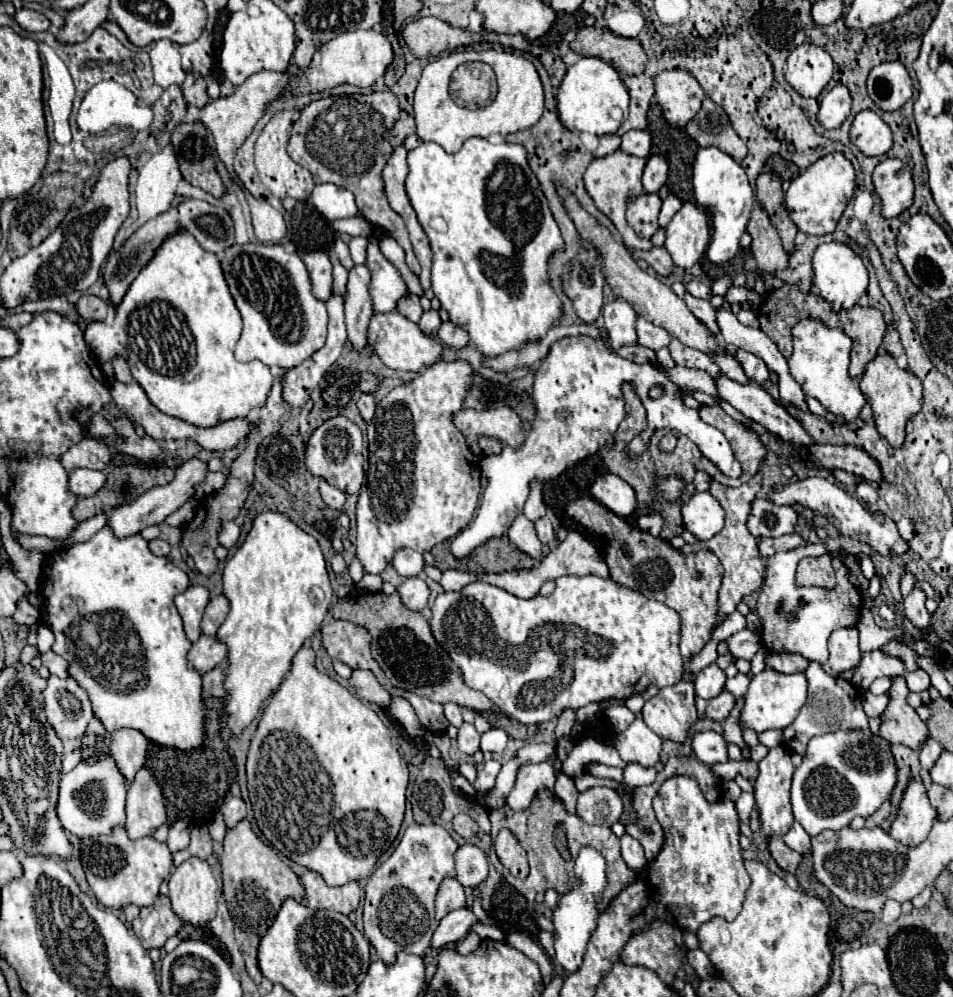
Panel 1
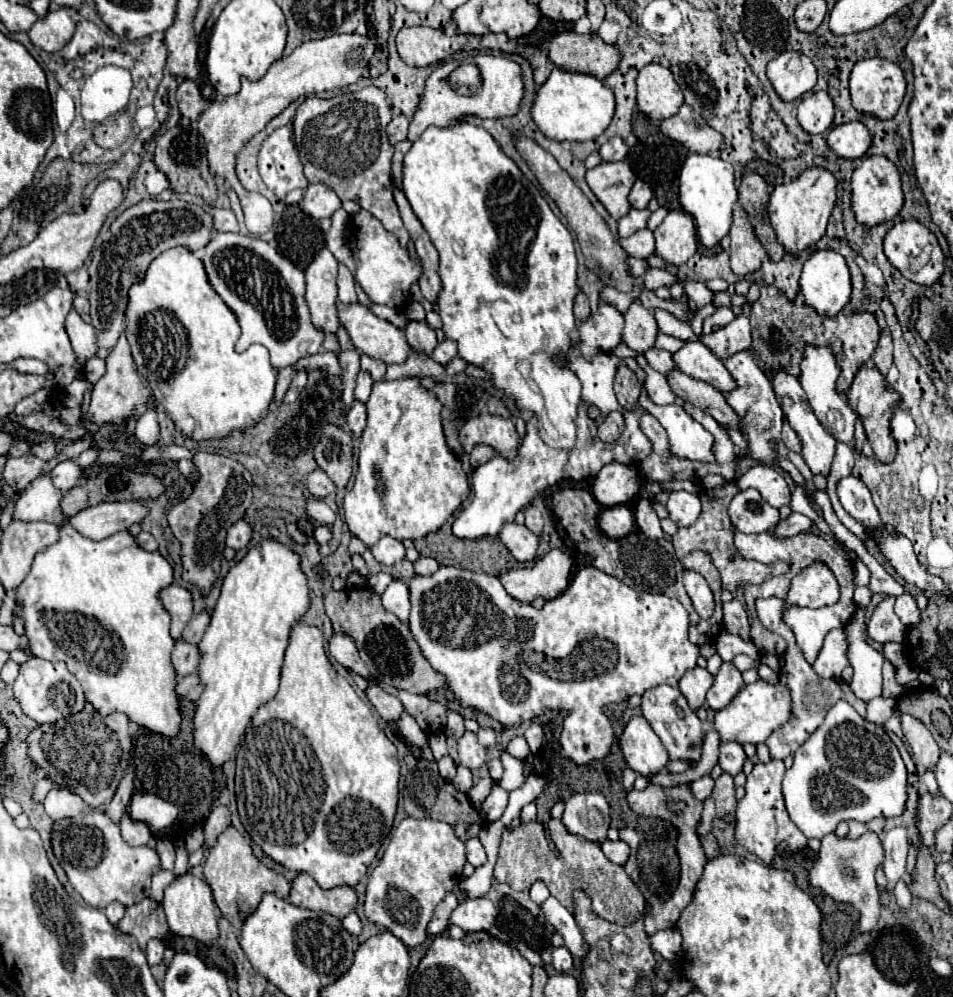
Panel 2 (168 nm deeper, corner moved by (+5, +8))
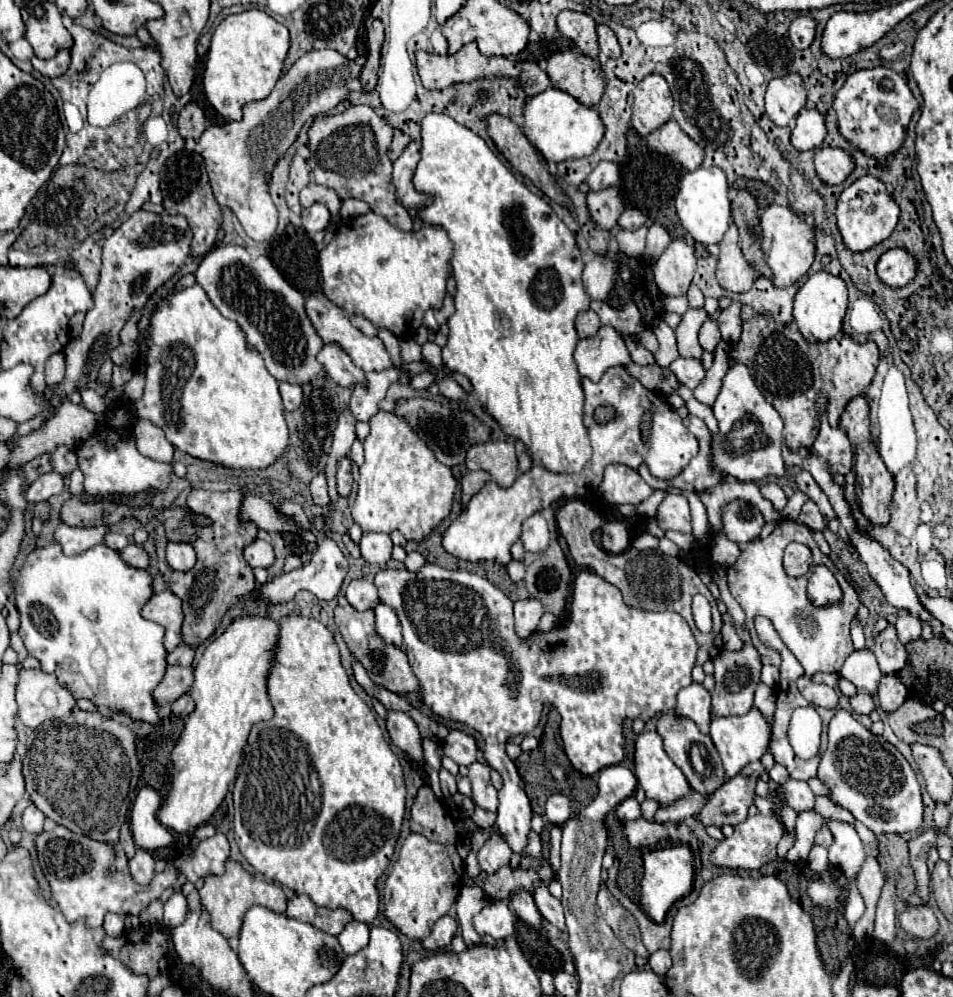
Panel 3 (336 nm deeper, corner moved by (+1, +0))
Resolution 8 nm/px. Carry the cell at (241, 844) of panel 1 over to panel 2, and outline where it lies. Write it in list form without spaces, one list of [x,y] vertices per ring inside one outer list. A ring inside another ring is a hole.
[[[232,825],[218,837],[216,847],[210,849],[204,861],[204,879],[210,885],[214,903],[218,905],[222,915],[238,929],[242,927],[244,919],[258,907],[260,897],[264,893],[274,893],[278,897],[288,897],[290,893],[290,883],[282,875],[264,867],[254,857],[252,847],[244,841],[244,837]]]

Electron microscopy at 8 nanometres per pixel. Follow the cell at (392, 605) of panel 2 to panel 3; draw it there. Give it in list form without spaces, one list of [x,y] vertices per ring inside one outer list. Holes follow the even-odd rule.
[[[378,603],[376,609],[376,627],[378,627],[378,633],[388,641],[388,643],[394,643],[394,645],[402,645],[402,625],[400,625],[400,619],[394,611],[394,607],[386,605],[386,603]]]

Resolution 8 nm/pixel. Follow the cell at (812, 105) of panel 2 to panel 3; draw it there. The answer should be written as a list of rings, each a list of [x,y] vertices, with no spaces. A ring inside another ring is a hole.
[[[802,109],[796,117],[796,127],[792,131],[790,141],[798,151],[808,151],[820,147],[826,133],[828,131],[826,131],[824,115],[818,113],[816,109]]]

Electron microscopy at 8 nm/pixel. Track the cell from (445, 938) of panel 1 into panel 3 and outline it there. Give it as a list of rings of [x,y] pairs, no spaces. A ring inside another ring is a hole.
[[[490,901],[472,919],[478,935],[490,935],[494,939],[506,939],[514,933],[514,915],[502,901]]]

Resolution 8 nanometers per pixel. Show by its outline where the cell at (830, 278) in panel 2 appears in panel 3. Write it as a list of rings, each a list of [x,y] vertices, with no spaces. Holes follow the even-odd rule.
[[[818,271],[800,287],[794,299],[794,321],[808,341],[826,341],[842,331],[842,321],[848,309],[848,289],[842,277]]]

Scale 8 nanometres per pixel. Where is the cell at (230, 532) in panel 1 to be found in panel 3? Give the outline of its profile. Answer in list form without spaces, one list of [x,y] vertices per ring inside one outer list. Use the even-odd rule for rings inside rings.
[[[254,539],[252,543],[248,543],[244,547],[244,561],[250,567],[270,567],[274,563],[274,553],[272,553],[272,545],[262,541],[262,539]]]

